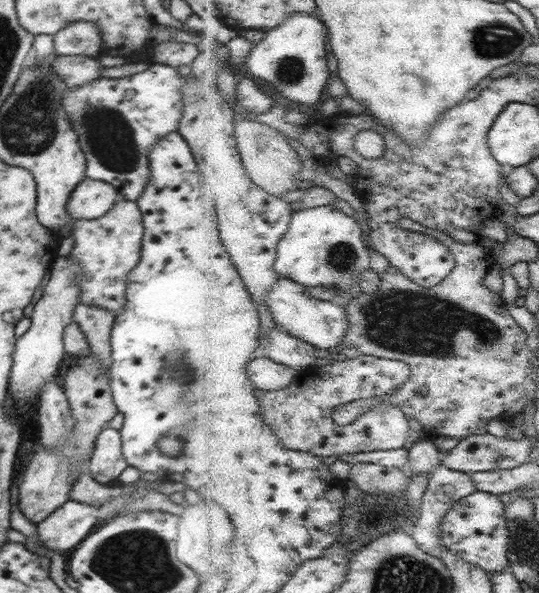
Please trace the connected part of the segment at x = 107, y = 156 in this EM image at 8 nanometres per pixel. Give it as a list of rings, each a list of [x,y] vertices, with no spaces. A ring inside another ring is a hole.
[[[155,62],[149,64],[145,72],[139,72],[128,78],[101,78],[82,86],[69,87],[61,97],[61,108],[67,112],[71,128],[79,134],[79,147],[83,150],[86,166],[86,177],[91,180],[112,184],[121,198],[137,202],[145,191],[151,168],[148,153],[150,146],[159,138],[177,131],[179,118],[183,116],[183,95],[181,91],[186,84],[186,68]]]

